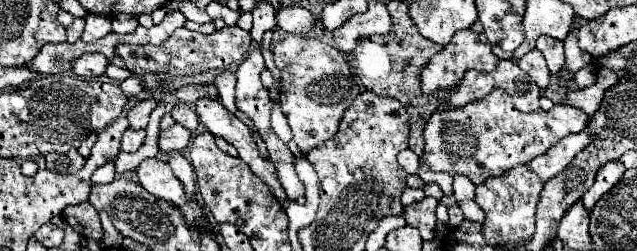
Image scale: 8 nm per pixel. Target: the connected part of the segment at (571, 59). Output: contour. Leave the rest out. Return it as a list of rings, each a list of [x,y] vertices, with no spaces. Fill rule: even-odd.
[[[579,20],[573,24],[573,30],[571,30],[571,36],[567,36],[567,40],[563,42],[565,44],[565,56],[567,56],[567,62],[563,66],[563,70],[559,72],[559,78],[563,80],[563,86],[567,84],[567,80],[571,80],[575,76],[575,72],[583,66],[589,66],[591,64],[591,54],[583,52],[577,42],[575,42],[575,36],[577,36],[577,28],[583,26],[585,22]]]

